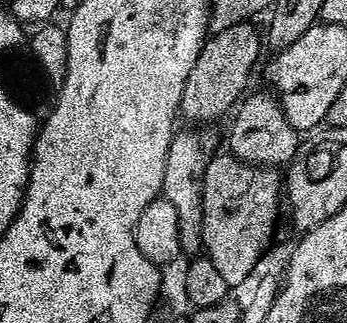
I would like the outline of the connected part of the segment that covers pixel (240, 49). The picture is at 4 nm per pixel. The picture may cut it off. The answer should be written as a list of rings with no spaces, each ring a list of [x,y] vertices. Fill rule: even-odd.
[[[250,21],[237,22],[224,30],[214,31],[204,41],[201,52],[189,72],[189,80],[185,80],[185,92],[181,92],[179,101],[179,114],[187,117],[191,124],[209,124],[213,118],[219,118],[223,113],[230,111],[244,97],[248,89],[247,81],[251,78],[251,69],[259,58],[259,42],[261,46],[261,34],[251,27]]]

